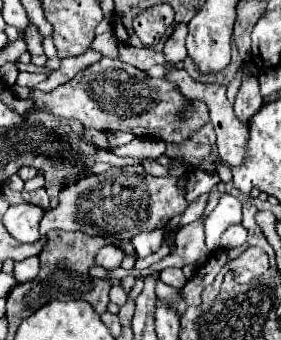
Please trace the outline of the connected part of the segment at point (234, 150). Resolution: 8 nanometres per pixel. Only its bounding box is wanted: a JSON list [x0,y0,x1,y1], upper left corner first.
[166,69,246,165]

